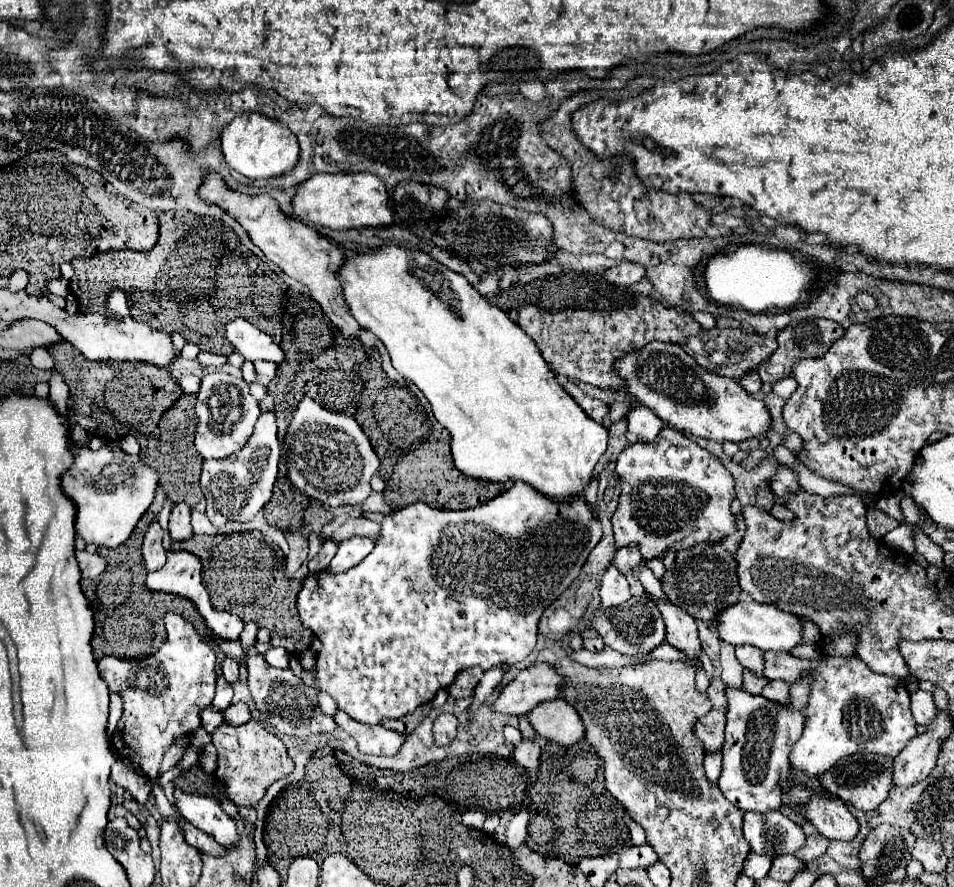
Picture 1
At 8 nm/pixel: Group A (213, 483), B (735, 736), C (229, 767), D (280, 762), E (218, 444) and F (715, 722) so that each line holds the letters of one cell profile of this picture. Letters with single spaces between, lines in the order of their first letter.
A
B
C D
E
F

